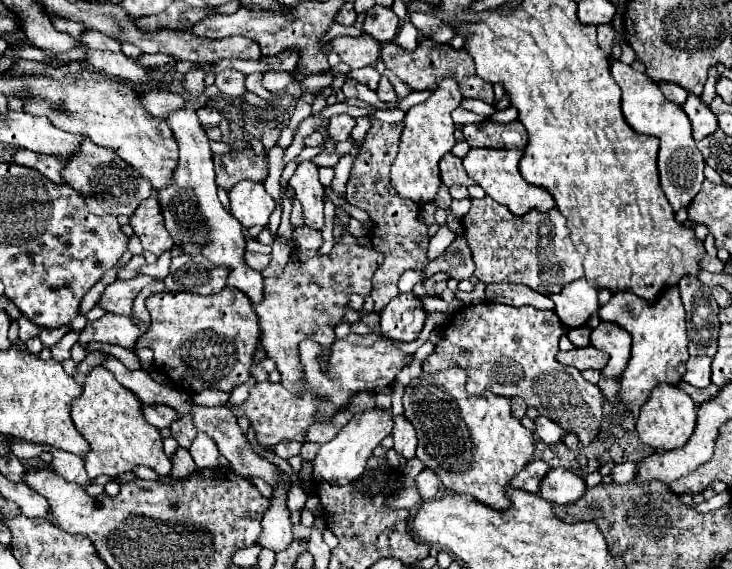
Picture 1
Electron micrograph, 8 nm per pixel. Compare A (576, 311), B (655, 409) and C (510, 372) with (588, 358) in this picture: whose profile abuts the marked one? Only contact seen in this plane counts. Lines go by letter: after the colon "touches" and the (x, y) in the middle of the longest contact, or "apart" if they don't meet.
A: apart
B: apart
C: touches (564, 364)

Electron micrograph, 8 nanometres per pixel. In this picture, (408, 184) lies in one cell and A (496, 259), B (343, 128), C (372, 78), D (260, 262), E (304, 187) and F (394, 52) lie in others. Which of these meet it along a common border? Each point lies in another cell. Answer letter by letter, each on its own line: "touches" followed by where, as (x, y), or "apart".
A: apart
B: apart
C: apart
D: apart
E: apart
F: touches (445, 79)

